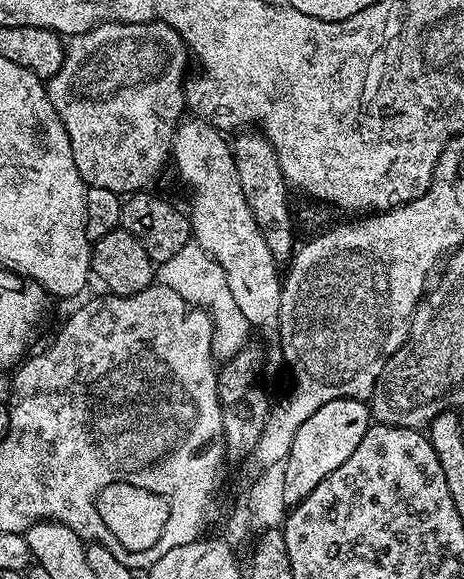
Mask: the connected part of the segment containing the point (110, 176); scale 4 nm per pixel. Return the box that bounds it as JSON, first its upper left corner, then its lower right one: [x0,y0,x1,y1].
[47,22,190,193]

